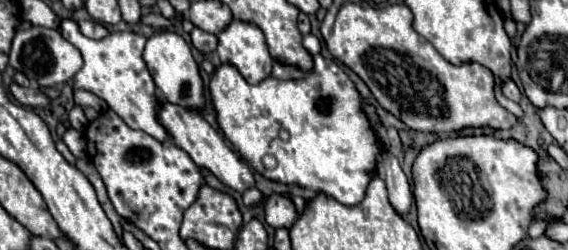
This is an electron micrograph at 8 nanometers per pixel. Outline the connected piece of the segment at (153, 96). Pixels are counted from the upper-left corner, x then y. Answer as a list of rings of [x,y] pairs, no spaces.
[[[73,17],[59,19],[59,31],[83,55],[83,67],[73,77],[75,89],[91,91],[97,97],[105,99],[107,105],[131,129],[141,129],[159,141],[169,139],[169,133],[165,131],[165,127],[157,119],[157,113],[159,113],[157,87],[153,83],[153,77],[149,75],[149,69],[145,67],[145,61],[141,59],[141,51],[143,51],[143,45],[147,41],[143,35],[133,33],[133,31],[117,31],[117,33],[111,33],[109,37],[105,37],[101,41],[95,41],[95,39],[85,37],[79,31],[79,25]]]

